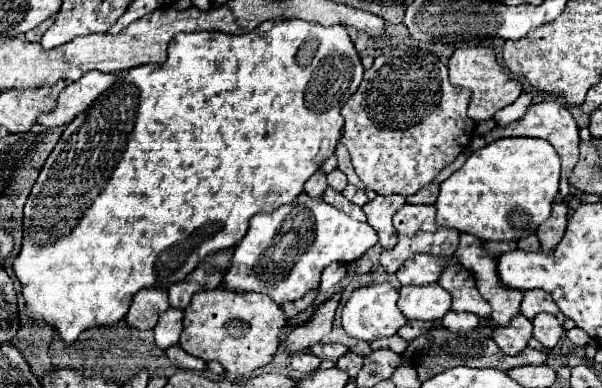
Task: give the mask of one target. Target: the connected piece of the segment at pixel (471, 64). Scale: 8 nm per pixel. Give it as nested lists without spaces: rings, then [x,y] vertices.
[[[467,47],[467,49],[457,49],[449,57],[449,79],[457,87],[465,87],[473,93],[471,103],[469,103],[469,117],[473,121],[487,121],[493,119],[495,111],[515,103],[515,99],[521,95],[521,83],[515,81],[511,75],[507,75],[495,59],[493,49],[489,47]]]

